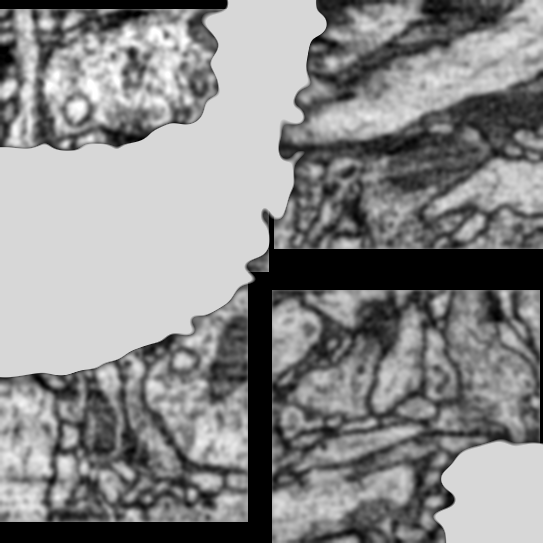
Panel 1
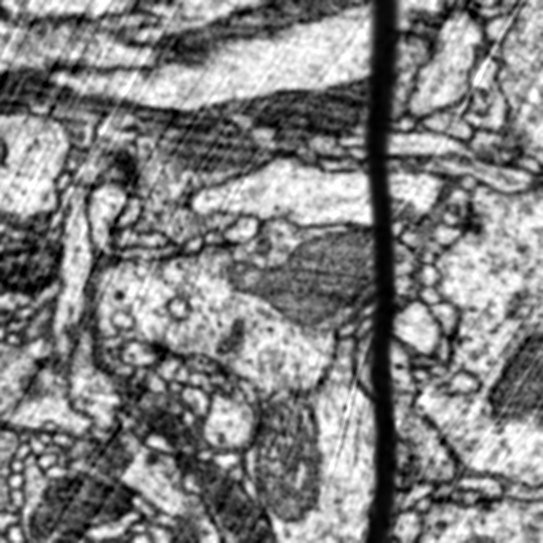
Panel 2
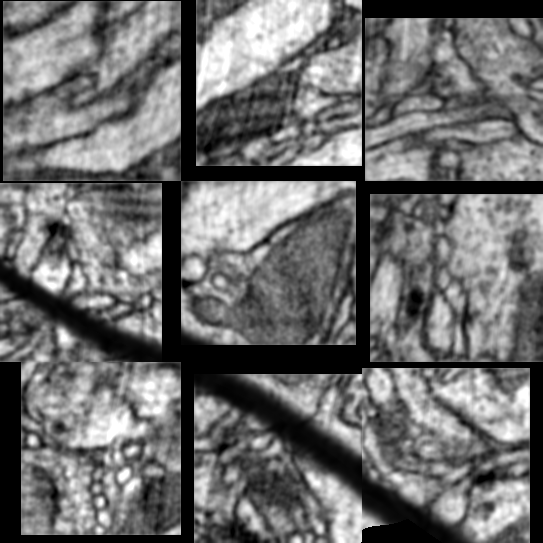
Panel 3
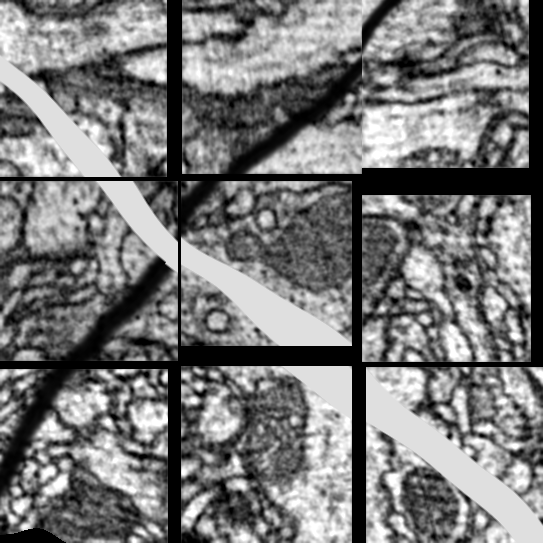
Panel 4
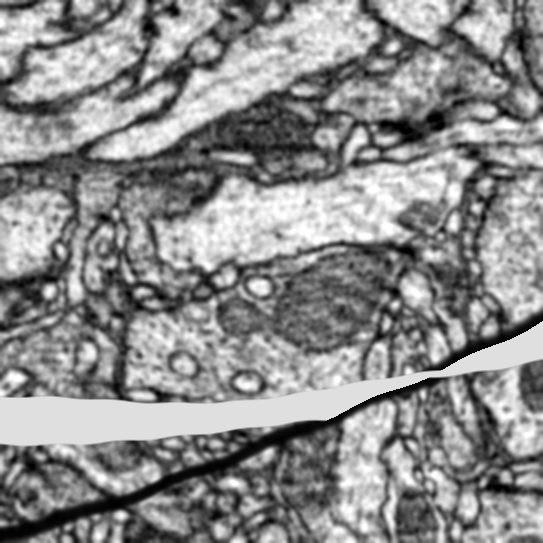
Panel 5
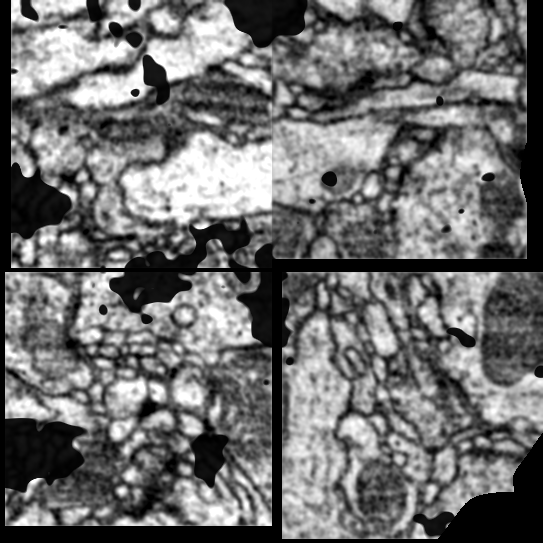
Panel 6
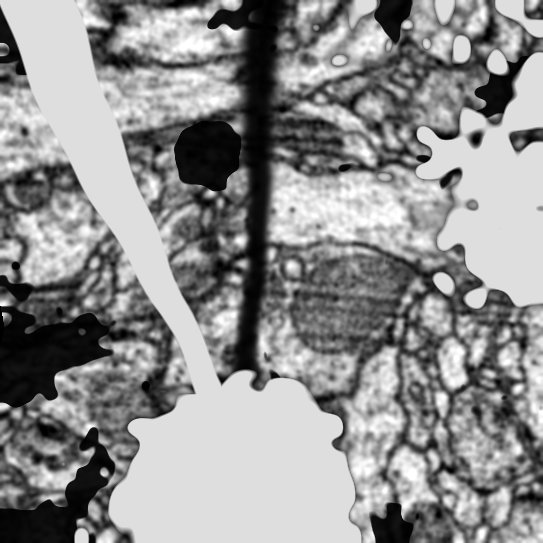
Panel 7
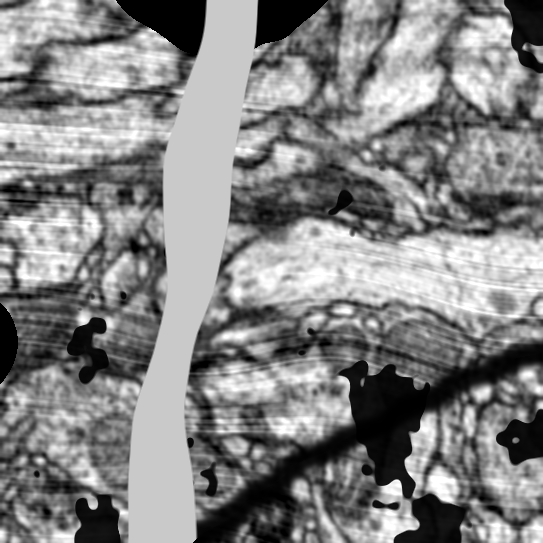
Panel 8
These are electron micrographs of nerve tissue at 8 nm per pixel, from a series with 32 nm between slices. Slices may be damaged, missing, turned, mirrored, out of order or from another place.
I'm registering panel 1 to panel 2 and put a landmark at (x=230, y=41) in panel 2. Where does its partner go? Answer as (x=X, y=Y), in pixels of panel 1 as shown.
(x=411, y=59)

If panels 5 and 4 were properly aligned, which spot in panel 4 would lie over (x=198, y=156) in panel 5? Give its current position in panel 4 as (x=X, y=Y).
(x=270, y=114)

